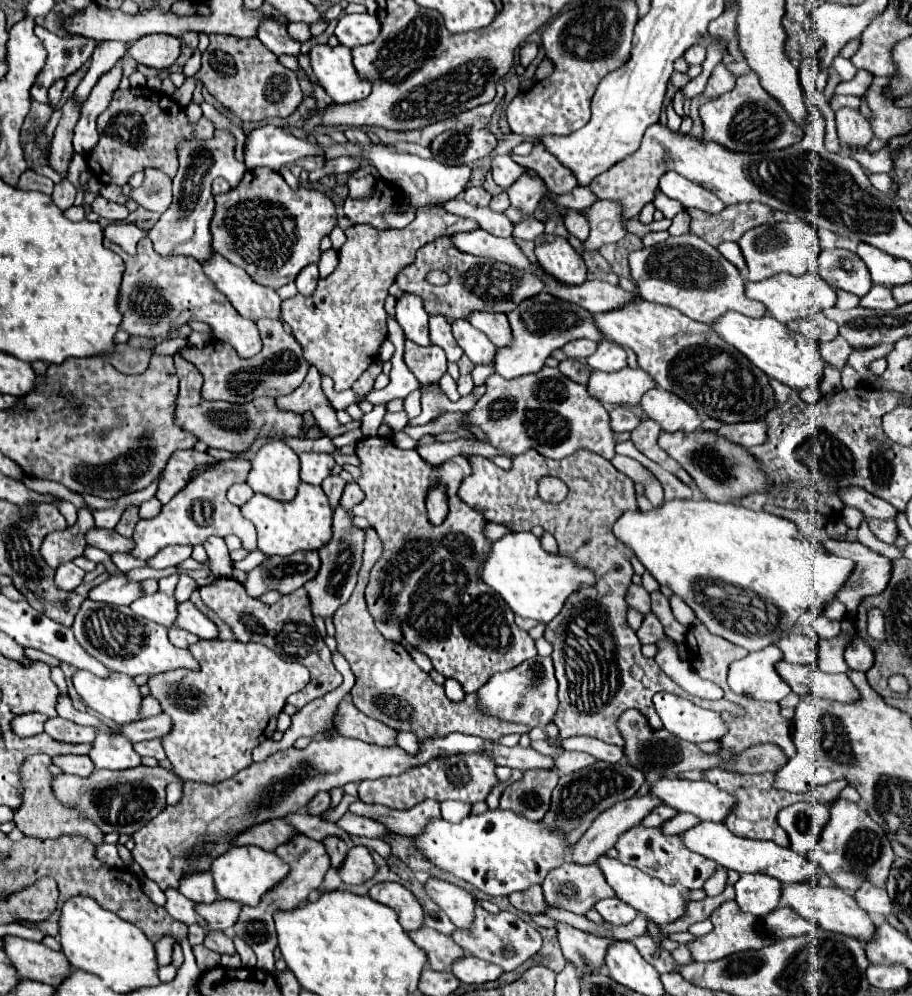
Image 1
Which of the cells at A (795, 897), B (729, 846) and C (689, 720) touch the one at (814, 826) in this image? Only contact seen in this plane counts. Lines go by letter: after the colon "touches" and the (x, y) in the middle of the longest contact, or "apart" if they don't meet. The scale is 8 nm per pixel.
A: apart
B: touches (796, 851)
C: apart

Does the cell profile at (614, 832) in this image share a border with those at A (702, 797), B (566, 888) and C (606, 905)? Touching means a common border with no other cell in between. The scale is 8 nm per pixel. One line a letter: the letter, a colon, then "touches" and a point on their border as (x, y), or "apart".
A: touches (655, 797)
B: touches (580, 864)
C: apart

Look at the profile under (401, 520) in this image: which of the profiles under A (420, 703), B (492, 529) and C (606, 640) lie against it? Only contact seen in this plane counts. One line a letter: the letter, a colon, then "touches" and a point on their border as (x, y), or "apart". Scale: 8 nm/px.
A: touches (370, 571)
B: touches (484, 533)
C: touches (462, 499)

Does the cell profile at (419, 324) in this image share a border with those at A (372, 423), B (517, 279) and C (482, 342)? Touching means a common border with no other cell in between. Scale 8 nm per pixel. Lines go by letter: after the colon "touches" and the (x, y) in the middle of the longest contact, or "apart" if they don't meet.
A: apart
B: touches (420, 300)
C: apart

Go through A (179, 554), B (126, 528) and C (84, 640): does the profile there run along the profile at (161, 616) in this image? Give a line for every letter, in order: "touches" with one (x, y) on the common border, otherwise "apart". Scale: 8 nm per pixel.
A: apart
B: apart
C: touches (147, 618)

